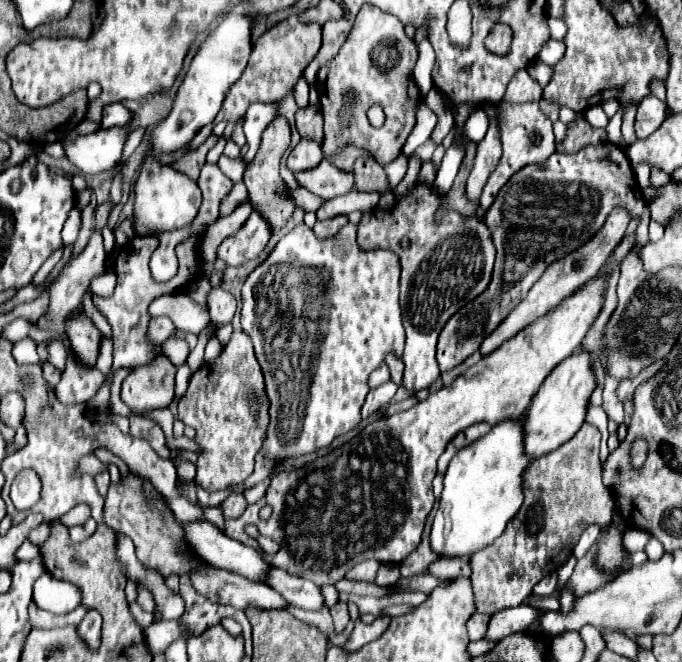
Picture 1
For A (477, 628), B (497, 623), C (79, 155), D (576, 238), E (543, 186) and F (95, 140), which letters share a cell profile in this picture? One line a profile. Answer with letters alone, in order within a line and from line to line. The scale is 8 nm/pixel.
A
B
C F
D E

